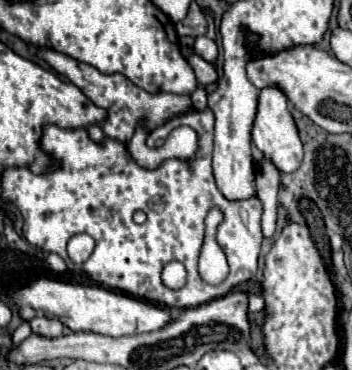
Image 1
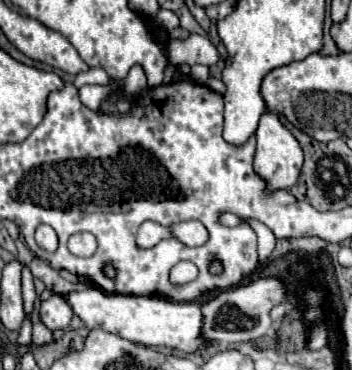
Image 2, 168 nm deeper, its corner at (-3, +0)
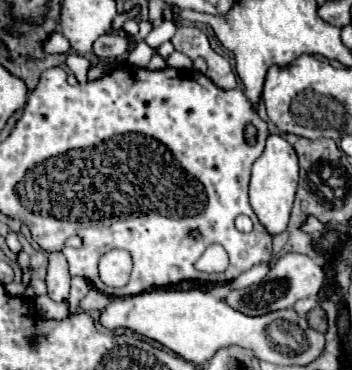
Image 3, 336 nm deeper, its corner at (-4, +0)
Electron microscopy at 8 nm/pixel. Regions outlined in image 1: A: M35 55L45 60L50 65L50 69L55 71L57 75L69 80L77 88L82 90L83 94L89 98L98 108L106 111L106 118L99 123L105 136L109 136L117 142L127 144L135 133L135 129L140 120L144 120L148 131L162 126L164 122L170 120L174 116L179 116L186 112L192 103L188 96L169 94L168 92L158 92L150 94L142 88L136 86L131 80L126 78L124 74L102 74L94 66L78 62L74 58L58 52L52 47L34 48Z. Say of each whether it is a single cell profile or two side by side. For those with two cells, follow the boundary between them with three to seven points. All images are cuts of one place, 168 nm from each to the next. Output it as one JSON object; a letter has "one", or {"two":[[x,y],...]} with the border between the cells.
{"A":"one"}

